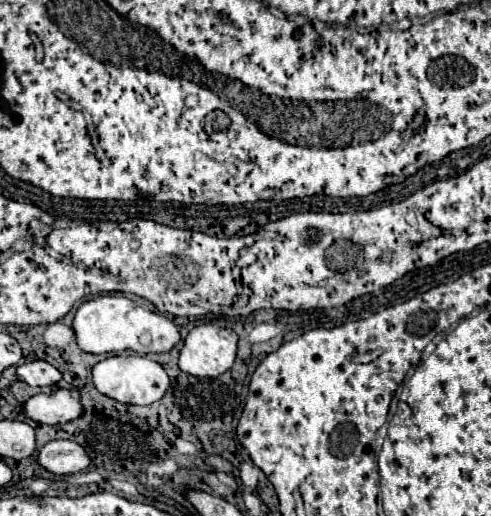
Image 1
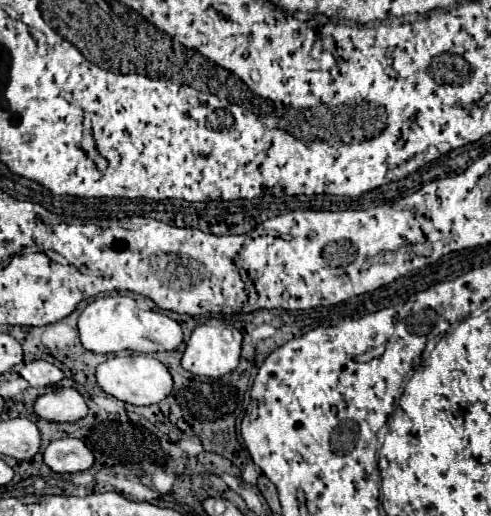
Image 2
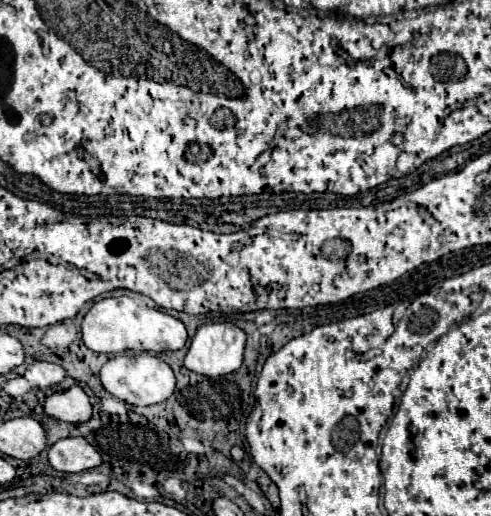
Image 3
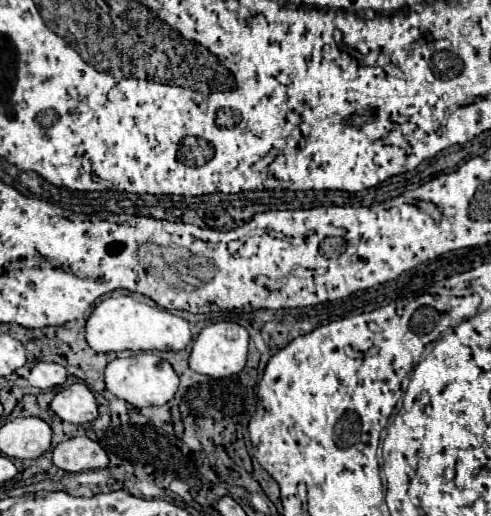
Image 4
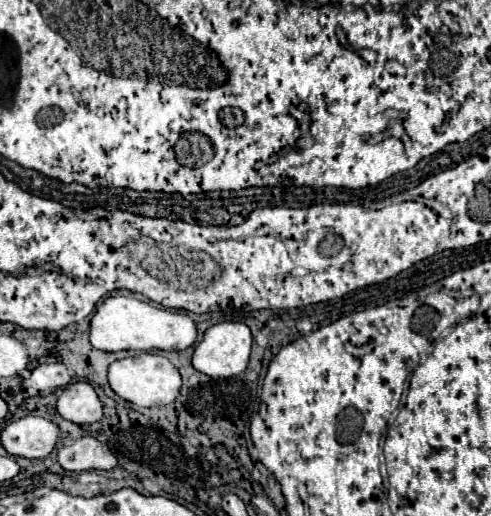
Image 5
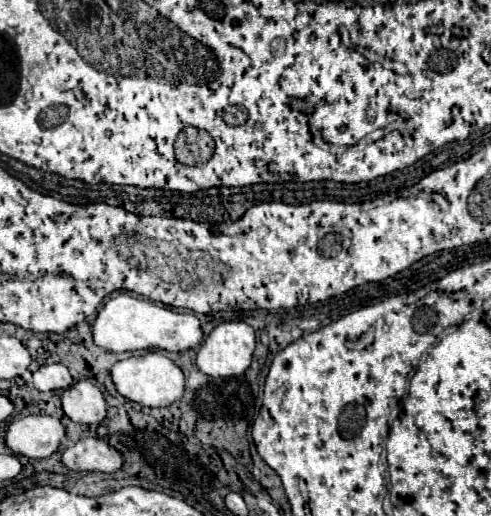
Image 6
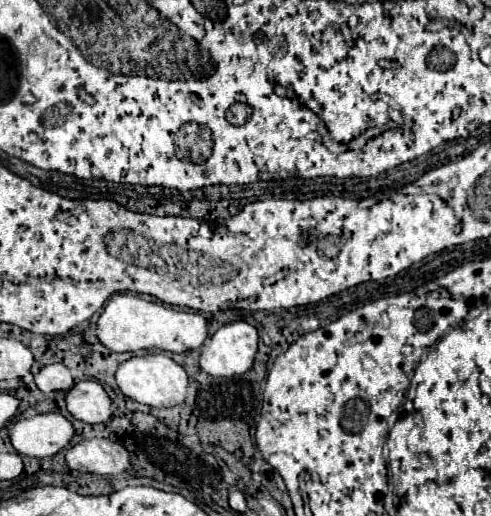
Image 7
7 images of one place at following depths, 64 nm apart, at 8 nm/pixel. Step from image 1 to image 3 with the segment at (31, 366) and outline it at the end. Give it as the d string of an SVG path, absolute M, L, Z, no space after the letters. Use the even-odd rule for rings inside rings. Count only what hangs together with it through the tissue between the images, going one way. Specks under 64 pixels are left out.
M34 362L24 378L34 386L34 388L50 388L50 386L56 386L64 380L66 372L62 366L58 364L52 364L52 362Z

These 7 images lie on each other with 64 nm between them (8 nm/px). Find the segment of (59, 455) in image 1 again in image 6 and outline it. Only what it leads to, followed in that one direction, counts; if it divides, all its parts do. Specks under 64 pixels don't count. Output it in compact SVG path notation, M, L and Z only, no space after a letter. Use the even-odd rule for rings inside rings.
M84 438L62 452L62 464L70 470L114 474L122 468L122 454L102 438Z

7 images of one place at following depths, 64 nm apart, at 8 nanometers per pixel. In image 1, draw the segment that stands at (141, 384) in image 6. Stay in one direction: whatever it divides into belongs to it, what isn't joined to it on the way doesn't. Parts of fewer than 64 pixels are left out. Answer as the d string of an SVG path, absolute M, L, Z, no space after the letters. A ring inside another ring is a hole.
M134 354L108 356L106 360L102 360L94 366L92 376L94 376L94 386L98 388L98 392L102 392L104 396L114 398L118 402L124 402L124 404L146 406L146 404L158 402L170 388L170 378L158 362L154 362L146 356L134 356Z

